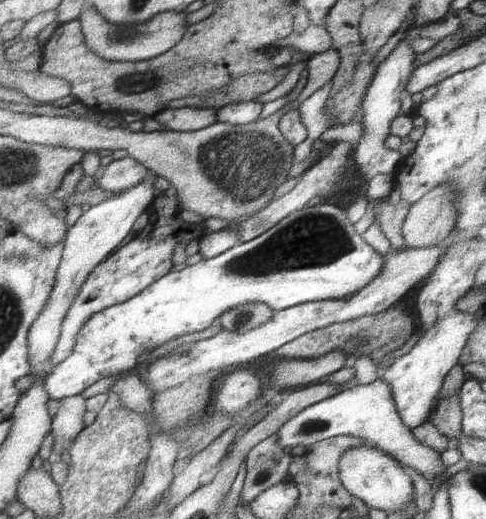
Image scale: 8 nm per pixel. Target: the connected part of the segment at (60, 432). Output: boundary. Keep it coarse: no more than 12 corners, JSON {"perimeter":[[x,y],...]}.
{"perimeter":[[85,394],[59,400],[53,428],[57,454],[85,430]]}

